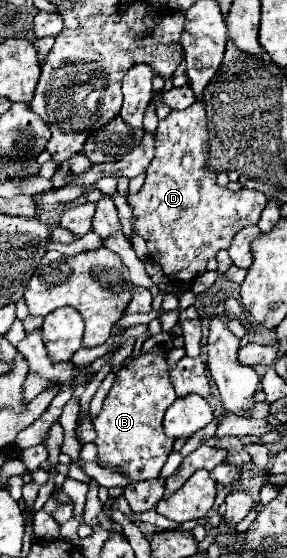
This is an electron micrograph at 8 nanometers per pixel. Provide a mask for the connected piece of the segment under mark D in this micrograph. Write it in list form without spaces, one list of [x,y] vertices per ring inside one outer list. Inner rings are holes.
[[[195,102],[187,110],[171,110],[165,120],[159,120],[157,132],[157,154],[151,160],[145,172],[145,184],[137,194],[127,196],[129,206],[135,214],[135,234],[147,240],[149,256],[157,264],[161,264],[165,276],[175,282],[191,282],[205,272],[207,260],[213,258],[219,250],[227,250],[233,242],[233,236],[247,226],[255,226],[261,218],[261,212],[267,204],[263,192],[241,188],[239,192],[231,192],[215,184],[215,174],[205,168],[207,162],[207,118],[205,118],[205,104]]]

